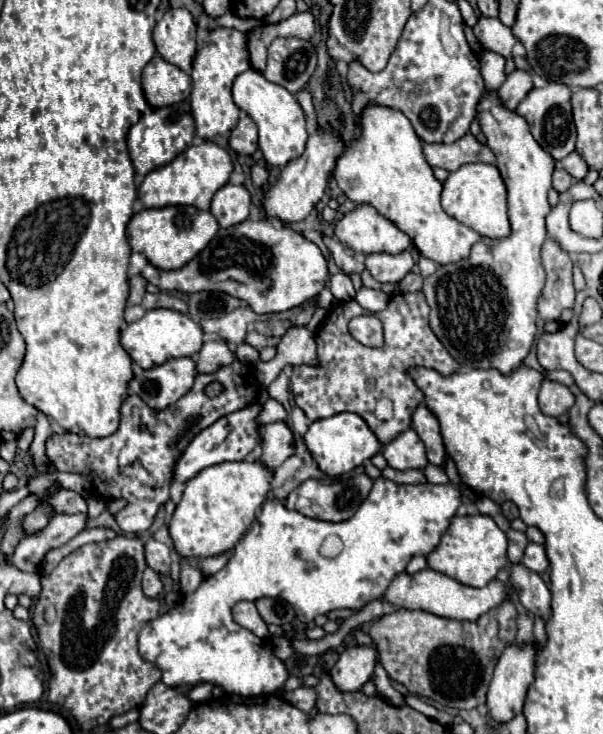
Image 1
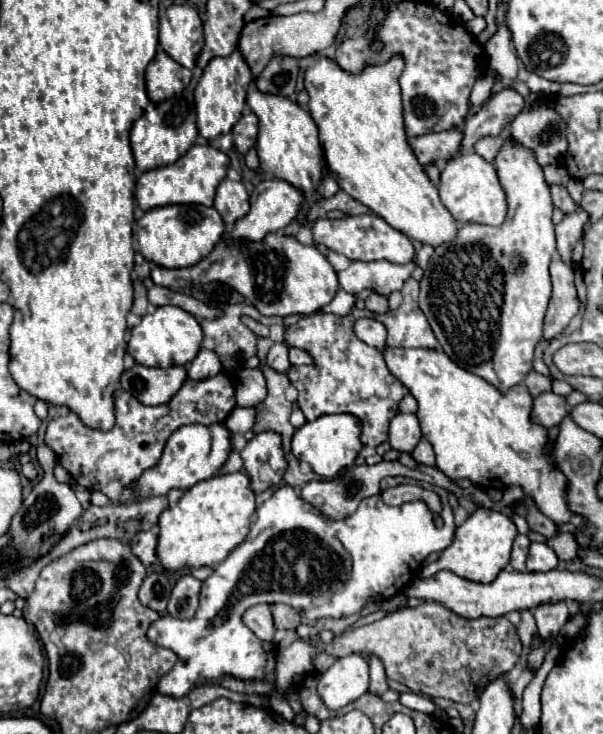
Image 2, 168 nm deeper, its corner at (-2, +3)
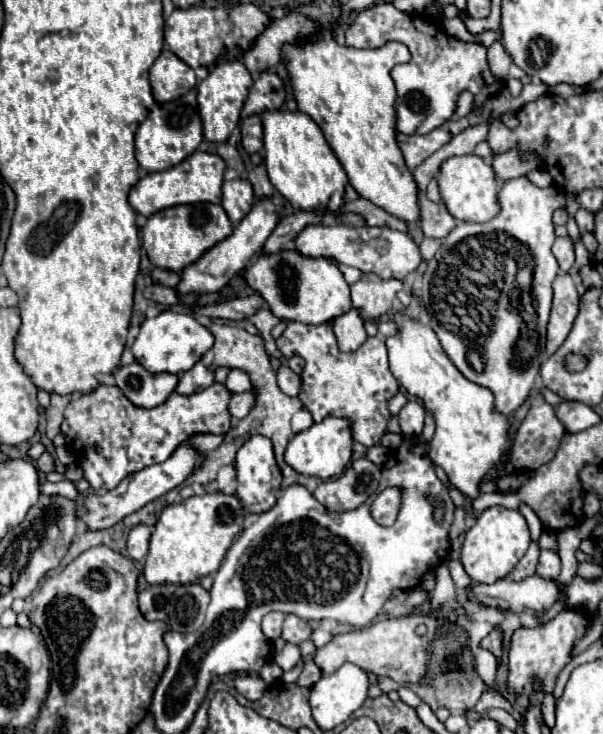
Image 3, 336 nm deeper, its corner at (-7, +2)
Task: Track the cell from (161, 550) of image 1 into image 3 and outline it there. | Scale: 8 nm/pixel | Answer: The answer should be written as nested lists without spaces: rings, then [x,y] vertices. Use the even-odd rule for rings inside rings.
[[[138,524],[128,532],[128,542],[126,542],[126,550],[128,556],[136,562],[142,562],[148,554],[148,540],[150,540],[152,530],[146,524]]]

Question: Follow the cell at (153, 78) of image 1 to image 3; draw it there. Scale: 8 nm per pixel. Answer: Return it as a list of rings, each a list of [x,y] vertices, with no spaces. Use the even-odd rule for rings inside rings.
[[[164,50],[150,68],[150,84],[156,102],[172,102],[196,86],[196,74],[174,52]]]

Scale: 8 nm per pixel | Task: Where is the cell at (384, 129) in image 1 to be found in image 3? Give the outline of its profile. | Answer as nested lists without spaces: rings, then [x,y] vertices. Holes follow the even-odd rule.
[[[322,28],[320,32],[312,34],[302,42],[282,46],[282,52],[284,52],[290,86],[294,90],[298,110],[308,114],[322,128],[326,142],[336,152],[336,158],[340,160],[342,168],[348,174],[350,186],[362,198],[402,218],[404,222],[418,222],[420,220],[420,208],[416,204],[418,190],[410,170],[404,164],[402,152],[396,144],[396,110],[394,110],[396,88],[394,88],[394,80],[390,78],[390,70],[396,64],[404,64],[410,60],[408,48],[402,46],[400,42],[388,42],[386,46],[376,50],[358,50],[350,46],[340,46],[332,30]]]

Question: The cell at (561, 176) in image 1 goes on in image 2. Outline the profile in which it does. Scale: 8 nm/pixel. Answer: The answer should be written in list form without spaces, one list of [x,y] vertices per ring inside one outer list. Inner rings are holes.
[[[553,185],[551,187],[551,199],[553,199],[553,205],[559,207],[563,213],[571,213],[575,209],[573,199],[563,185]]]

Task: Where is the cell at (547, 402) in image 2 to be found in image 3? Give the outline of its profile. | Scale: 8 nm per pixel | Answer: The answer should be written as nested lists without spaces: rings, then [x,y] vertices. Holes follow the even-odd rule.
[[[542,404],[530,408],[520,424],[512,442],[510,460],[516,470],[538,470],[538,466],[550,462],[560,446],[564,426],[554,414],[554,406]]]

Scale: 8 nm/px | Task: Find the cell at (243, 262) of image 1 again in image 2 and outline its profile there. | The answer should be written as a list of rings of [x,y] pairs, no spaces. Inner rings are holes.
[[[269,233],[261,241],[227,241],[221,239],[211,255],[201,259],[197,265],[187,269],[165,269],[153,267],[151,279],[155,285],[177,289],[179,283],[227,283],[249,299],[263,315],[311,315],[321,311],[337,293],[339,283],[333,265],[315,247],[299,243],[295,237],[285,233]]]

